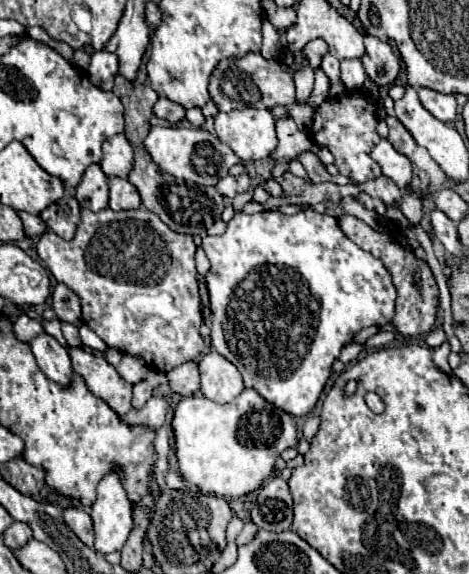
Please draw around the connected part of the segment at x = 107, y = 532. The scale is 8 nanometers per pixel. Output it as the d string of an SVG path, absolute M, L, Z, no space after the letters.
M119 471L109 473L97 485L97 501L91 507L91 519L95 527L95 551L109 555L121 551L131 527L131 501L127 499L119 481Z

